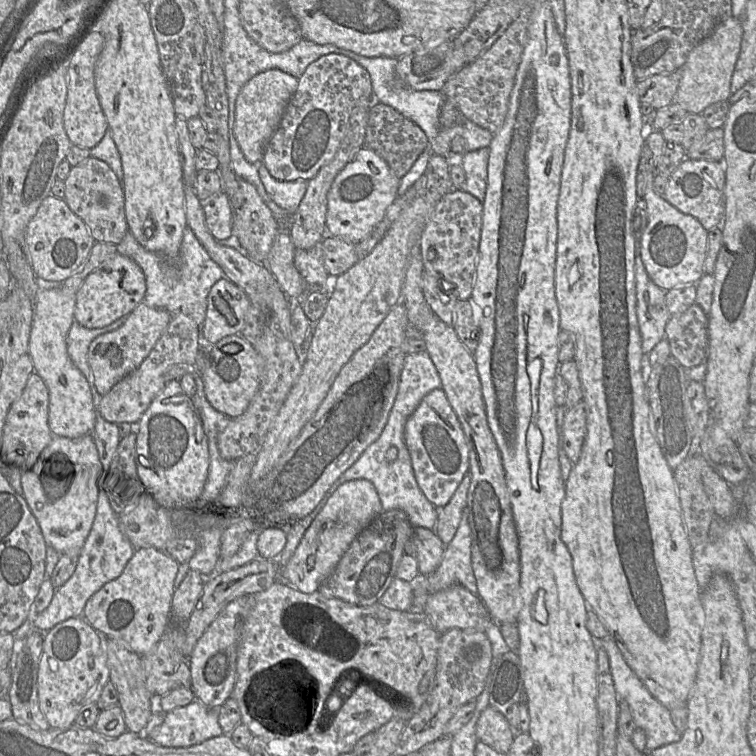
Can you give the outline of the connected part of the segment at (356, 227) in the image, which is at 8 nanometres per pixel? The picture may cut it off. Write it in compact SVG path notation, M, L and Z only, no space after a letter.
M362 147L335 177L327 193L326 231L329 235L358 243L383 220L386 209L398 196L400 179L375 152Z

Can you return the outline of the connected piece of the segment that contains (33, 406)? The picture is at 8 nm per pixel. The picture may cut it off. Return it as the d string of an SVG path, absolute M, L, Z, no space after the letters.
M33 372L20 397L10 407L1 434L1 444L13 471L24 474L38 455L53 440L48 426L49 391L43 379Z

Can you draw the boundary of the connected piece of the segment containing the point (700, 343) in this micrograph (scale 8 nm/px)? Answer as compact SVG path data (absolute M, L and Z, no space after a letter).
M693 304L681 314L671 315L665 327L665 337L671 356L681 365L691 368L704 364L708 356L709 315Z

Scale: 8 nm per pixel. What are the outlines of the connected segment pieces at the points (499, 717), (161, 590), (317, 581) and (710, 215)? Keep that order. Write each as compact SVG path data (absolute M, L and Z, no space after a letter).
M487 706L476 724L478 741L499 753L507 754L514 741L516 730L498 710Z
M136 549L122 574L93 594L83 618L104 638L118 641L139 656L148 654L167 630L179 563L158 549Z
M355 479L341 484L306 530L288 563L280 567L280 580L304 594L317 592L355 538L382 511L379 495L369 480Z
M685 157L669 176L663 197L675 208L690 214L710 230L721 226L725 214L724 190L726 173L723 162L696 160Z

